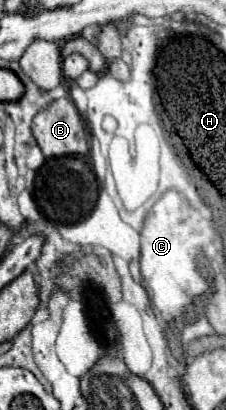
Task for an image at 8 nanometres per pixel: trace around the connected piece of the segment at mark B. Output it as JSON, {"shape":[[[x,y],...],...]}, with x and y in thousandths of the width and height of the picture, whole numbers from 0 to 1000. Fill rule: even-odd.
{"shape":[[[261,239],[146,293],[146,332],[199,380],[385,376],[385,312],[314,239]]]}

